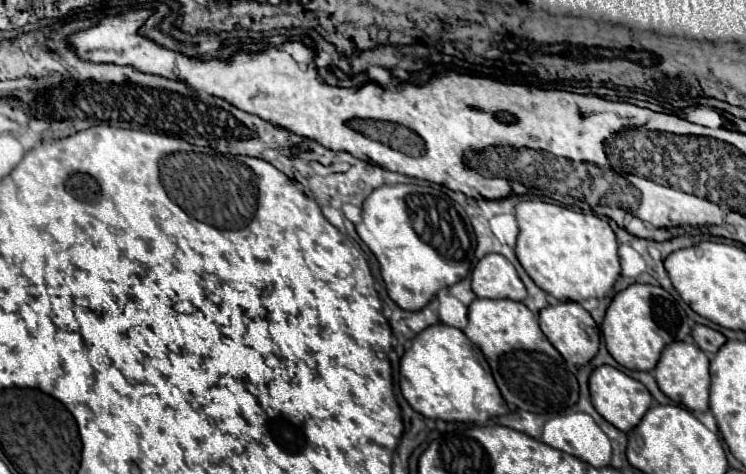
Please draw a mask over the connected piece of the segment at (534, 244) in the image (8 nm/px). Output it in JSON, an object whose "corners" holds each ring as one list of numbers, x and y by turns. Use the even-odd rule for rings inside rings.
{"corners":[[526,199,516,205,516,221,520,227,516,239,516,257,530,279,560,301,602,299,620,277,618,241,608,221,594,213,584,215,568,207]]}

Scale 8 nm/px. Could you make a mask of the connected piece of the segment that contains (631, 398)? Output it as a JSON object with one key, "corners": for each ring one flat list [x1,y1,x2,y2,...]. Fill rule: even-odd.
{"corners":[[602,365,602,367,596,367,590,375,590,397,592,397,592,405,594,409,608,421,612,423,616,429,620,431,632,431,640,419,644,417,644,413,650,409,652,405,652,395,648,393,648,389,632,379,630,375,622,373,620,369,616,367,610,367,610,365]]}

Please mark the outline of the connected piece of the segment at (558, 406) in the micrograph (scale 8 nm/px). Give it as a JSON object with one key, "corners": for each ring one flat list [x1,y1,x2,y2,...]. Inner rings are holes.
{"corners":[[474,299,468,307,468,327,464,333,482,349,508,405,530,413,558,415,578,401,578,379,568,371,566,361,544,337,536,315,524,303,512,299]]}

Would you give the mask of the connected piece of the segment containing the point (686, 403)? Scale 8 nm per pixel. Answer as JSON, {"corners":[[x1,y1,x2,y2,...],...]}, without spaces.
{"corners":[[674,341,672,345,664,347,664,353,660,355,660,361,654,367,654,379,658,381,658,387,678,405,690,409,690,411,706,411,708,409,708,391,710,391,710,363,706,353,694,345,684,341]]}

